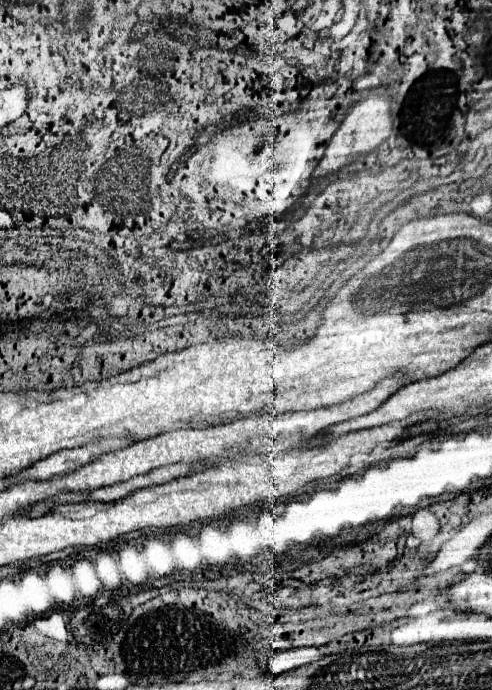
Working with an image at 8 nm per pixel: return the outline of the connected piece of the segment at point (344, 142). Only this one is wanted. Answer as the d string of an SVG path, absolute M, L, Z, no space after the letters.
M376 88L372 92L368 92L368 96L360 102L356 102L350 108L350 114L344 118L344 122L340 124L338 132L332 136L324 158L320 160L320 166L314 170L312 178L320 180L326 178L330 174L340 172L342 168L358 162L362 156L370 154L372 150L376 150L380 144L384 144L390 136L392 130L392 116L390 116L390 98L386 96L386 88Z

